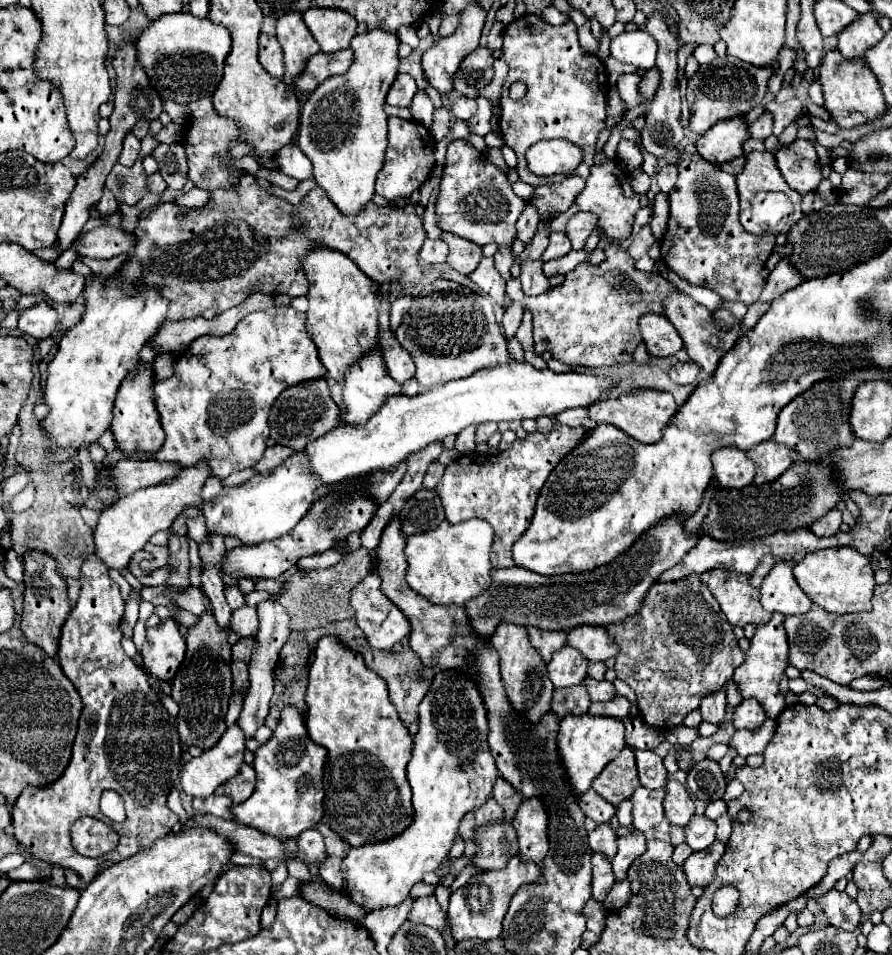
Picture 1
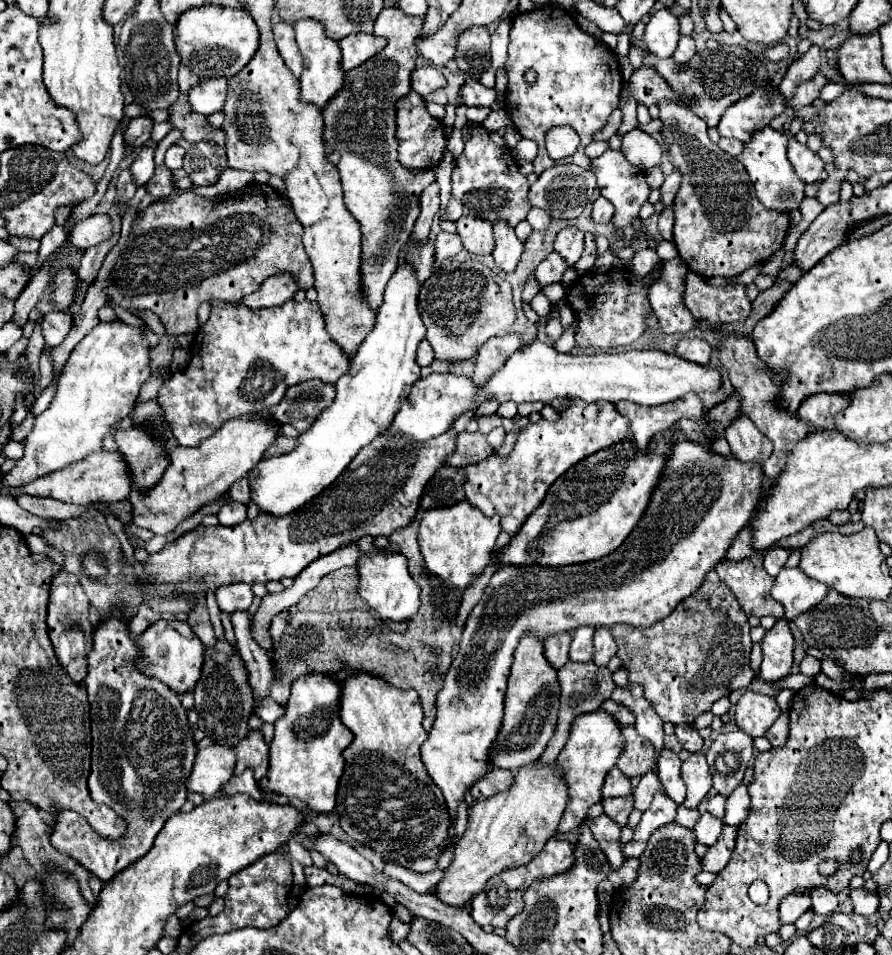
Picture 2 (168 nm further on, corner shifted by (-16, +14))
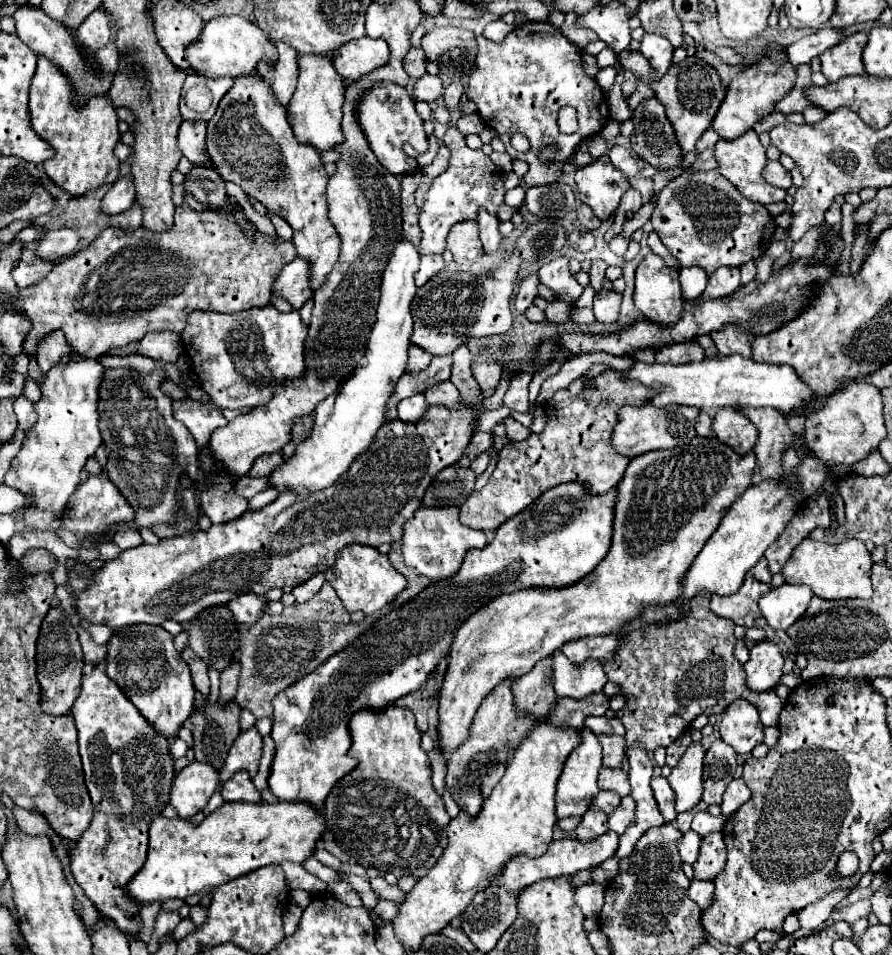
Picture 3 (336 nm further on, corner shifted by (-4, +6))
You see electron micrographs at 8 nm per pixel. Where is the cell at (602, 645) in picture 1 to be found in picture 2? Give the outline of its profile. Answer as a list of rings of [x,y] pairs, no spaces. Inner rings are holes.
[[[598,628],[594,634],[594,656],[592,662],[596,666],[606,666],[610,662],[610,658],[616,654],[616,642],[612,638],[612,634],[606,628]]]

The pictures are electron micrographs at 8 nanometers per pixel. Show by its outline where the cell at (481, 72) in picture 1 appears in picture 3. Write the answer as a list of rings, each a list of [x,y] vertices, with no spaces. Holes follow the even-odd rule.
[[[440,26],[422,38],[428,60],[448,78],[466,80],[476,62],[476,36],[456,26]]]

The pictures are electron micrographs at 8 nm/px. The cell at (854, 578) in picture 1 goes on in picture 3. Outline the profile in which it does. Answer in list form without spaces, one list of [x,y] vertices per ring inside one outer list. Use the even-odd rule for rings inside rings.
[[[850,538],[842,544],[824,544],[814,540],[804,540],[796,546],[790,560],[784,564],[782,574],[790,584],[806,584],[812,592],[826,600],[840,600],[840,598],[870,598],[870,570],[872,570],[872,556],[862,540]]]

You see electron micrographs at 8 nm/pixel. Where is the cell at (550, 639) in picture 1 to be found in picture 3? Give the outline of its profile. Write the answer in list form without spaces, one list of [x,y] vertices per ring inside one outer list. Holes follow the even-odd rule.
[[[546,656],[530,672],[514,682],[514,700],[520,712],[544,718],[556,700],[552,688],[552,656]]]

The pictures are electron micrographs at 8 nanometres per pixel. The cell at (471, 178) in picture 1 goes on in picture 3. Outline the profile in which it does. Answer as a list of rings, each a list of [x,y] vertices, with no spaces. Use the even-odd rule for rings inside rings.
[[[450,126],[444,144],[450,148],[450,164],[444,174],[432,180],[426,202],[420,210],[420,228],[422,228],[422,244],[420,254],[442,254],[446,248],[446,236],[448,230],[464,220],[476,220],[478,210],[488,210],[492,216],[496,216],[498,208],[504,204],[504,182],[502,182],[502,170],[494,166],[494,162],[482,152],[472,150],[466,146],[466,136],[456,128]]]

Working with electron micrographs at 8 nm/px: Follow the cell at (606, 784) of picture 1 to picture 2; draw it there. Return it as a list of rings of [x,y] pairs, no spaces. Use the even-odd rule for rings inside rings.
[[[624,726],[622,736],[624,736],[624,750],[622,750],[616,766],[628,778],[644,776],[654,766],[654,748],[652,748],[652,744],[648,744],[648,740],[640,738],[636,734],[634,726]]]

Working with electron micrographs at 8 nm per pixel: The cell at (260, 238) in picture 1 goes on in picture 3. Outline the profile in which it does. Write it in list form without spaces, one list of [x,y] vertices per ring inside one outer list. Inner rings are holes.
[[[188,206],[176,208],[174,226],[166,232],[152,232],[144,226],[128,232],[108,226],[88,248],[58,260],[40,282],[20,288],[14,296],[14,308],[32,322],[32,330],[26,334],[24,342],[26,352],[32,356],[40,338],[52,330],[62,330],[76,352],[98,358],[106,350],[126,346],[154,330],[172,330],[180,334],[192,310],[232,314],[270,304],[272,282],[282,268],[296,258],[296,250],[290,240],[276,238],[276,242],[272,242],[270,236],[262,234],[256,226],[254,230],[254,238],[248,238],[232,212],[194,212]]]

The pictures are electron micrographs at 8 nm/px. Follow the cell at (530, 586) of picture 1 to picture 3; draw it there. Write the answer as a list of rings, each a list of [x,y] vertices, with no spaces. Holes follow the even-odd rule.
[[[716,438],[692,440],[684,448],[646,452],[630,460],[624,478],[618,484],[616,498],[616,520],[612,546],[606,558],[582,580],[564,588],[524,588],[512,594],[500,594],[488,604],[478,608],[460,628],[448,654],[448,668],[438,696],[438,726],[436,726],[436,748],[450,756],[470,738],[470,726],[476,710],[484,698],[506,678],[518,678],[528,672],[538,660],[554,654],[564,642],[582,636],[602,636],[620,632],[638,618],[646,606],[666,606],[676,602],[684,588],[682,580],[690,564],[704,548],[708,536],[718,528],[724,512],[746,492],[752,484],[754,452],[748,456],[736,456],[736,452],[718,444]]]

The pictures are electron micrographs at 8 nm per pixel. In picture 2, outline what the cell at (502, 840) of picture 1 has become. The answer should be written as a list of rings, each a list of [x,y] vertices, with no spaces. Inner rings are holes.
[[[540,760],[522,766],[514,776],[512,788],[492,798],[474,800],[468,810],[466,832],[454,846],[452,862],[436,886],[436,898],[448,906],[464,908],[466,902],[484,890],[488,878],[528,864],[528,860],[540,854],[544,844],[556,834],[566,800],[568,786],[560,766],[556,762],[544,766]]]

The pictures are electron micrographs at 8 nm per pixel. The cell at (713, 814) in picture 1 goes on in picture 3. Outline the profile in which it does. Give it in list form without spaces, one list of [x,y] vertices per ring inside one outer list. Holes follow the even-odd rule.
[[[704,810],[704,812],[696,812],[696,814],[694,814],[692,830],[698,832],[700,836],[706,836],[706,834],[710,834],[710,832],[714,832],[714,830],[722,830],[724,824],[726,824],[726,816],[718,816],[718,818],[716,818],[716,816],[712,816],[712,814],[708,814],[708,812]]]

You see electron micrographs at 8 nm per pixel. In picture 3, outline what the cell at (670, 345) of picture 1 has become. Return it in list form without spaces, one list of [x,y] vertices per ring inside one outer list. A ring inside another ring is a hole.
[[[648,254],[640,266],[636,268],[636,290],[634,290],[634,304],[644,314],[646,320],[658,326],[674,326],[680,320],[680,312],[684,306],[684,298],[680,292],[678,270],[664,264],[664,260],[656,254]]]

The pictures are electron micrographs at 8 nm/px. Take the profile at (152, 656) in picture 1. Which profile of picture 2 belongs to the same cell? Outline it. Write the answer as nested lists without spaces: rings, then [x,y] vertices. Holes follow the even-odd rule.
[[[158,620],[152,626],[148,626],[140,636],[138,636],[138,648],[142,650],[140,656],[134,664],[138,670],[142,670],[148,678],[160,680],[172,692],[184,694],[192,692],[196,682],[202,676],[202,664],[204,664],[204,646],[200,644],[200,638],[192,632],[192,628],[186,622],[166,622]]]

